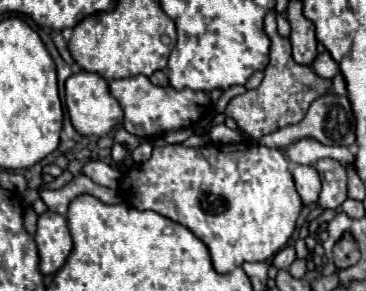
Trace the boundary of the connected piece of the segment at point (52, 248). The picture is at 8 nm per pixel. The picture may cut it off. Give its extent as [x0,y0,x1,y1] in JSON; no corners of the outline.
[34,212,72,274]

